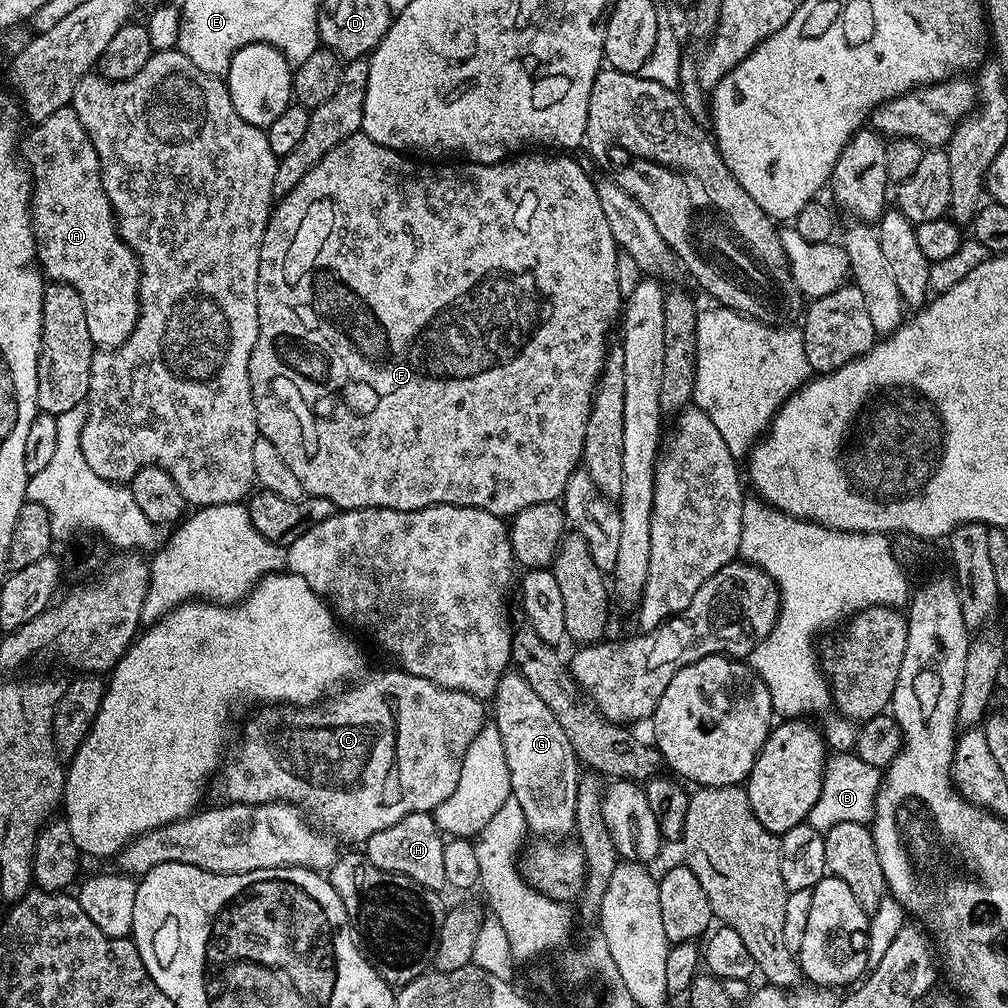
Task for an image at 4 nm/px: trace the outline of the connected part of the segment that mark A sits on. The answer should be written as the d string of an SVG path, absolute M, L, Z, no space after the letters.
M70 106L50 114L50 118L31 130L22 140L22 160L34 181L30 211L37 261L49 281L69 284L78 290L93 345L100 350L122 346L140 317L140 262L116 229L112 203L102 186L98 154L82 122L78 122L78 114Z

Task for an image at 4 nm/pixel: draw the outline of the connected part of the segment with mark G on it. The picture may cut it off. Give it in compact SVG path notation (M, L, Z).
M507 672L496 687L492 697L494 703L494 723L502 738L502 746L506 755L507 769L510 770L512 795L519 801L524 812L527 829L538 833L542 838L562 838L575 829L577 808L577 786L580 777L580 763L573 748L552 714L549 706L536 695L527 680L518 672Z

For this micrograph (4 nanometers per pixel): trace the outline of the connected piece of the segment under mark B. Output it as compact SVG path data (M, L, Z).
M851 751L829 755L824 765L824 781L818 794L818 802L814 802L806 823L825 833L838 826L838 822L862 824L871 821L881 779L881 769L872 767Z

